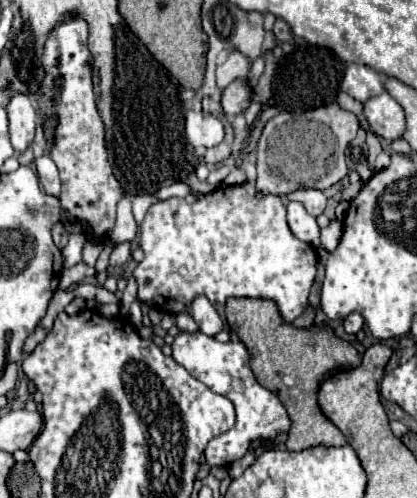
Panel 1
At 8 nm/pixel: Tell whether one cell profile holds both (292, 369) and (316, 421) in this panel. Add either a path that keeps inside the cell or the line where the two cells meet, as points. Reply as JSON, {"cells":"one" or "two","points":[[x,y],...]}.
{"cells":"one","points":[[307,395]]}

